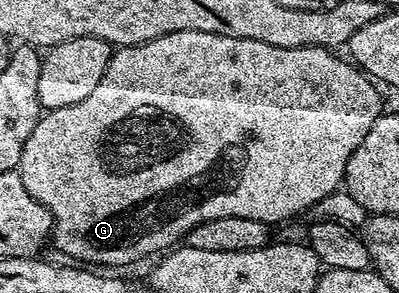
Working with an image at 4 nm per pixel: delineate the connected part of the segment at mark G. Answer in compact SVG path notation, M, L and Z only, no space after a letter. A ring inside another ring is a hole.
M170 32L158 40L150 40L141 46L125 46L117 49L102 80L94 87L94 92L78 104L66 108L41 113L26 148L22 150L18 173L26 192L34 196L38 204L45 206L52 214L51 241L65 254L65 259L80 264L95 264L100 268L120 268L128 266L139 258L159 255L175 247L188 234L210 220L222 220L222 216L246 216L250 220L262 220L269 224L284 222L295 214L311 211L318 200L335 194L341 189L350 156L354 148L366 140L366 132L374 128L374 120L382 113L377 83L351 61L339 58L339 53L322 46L303 46L300 50L287 50L258 40L231 38L210 32Z

